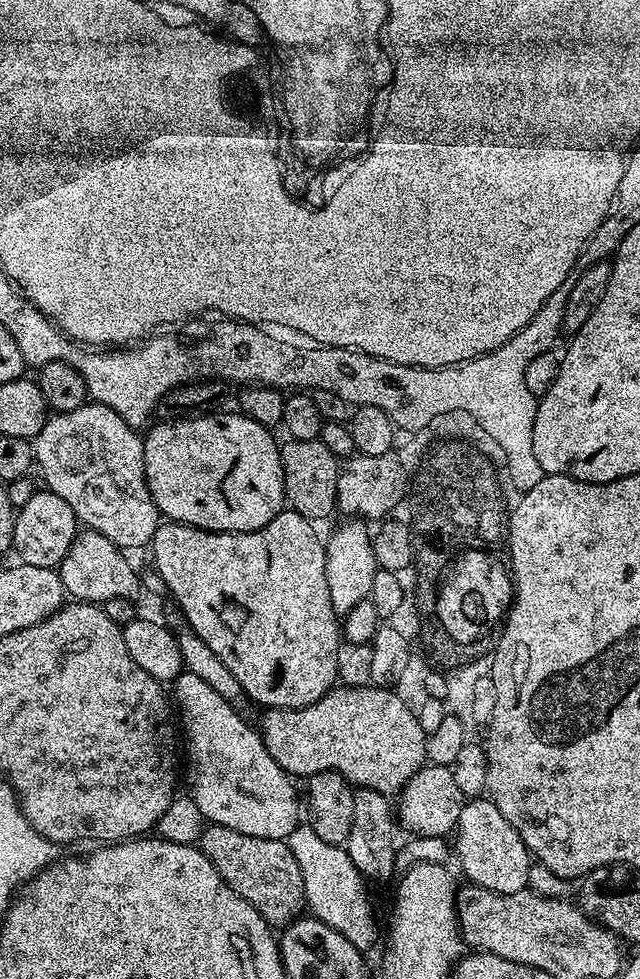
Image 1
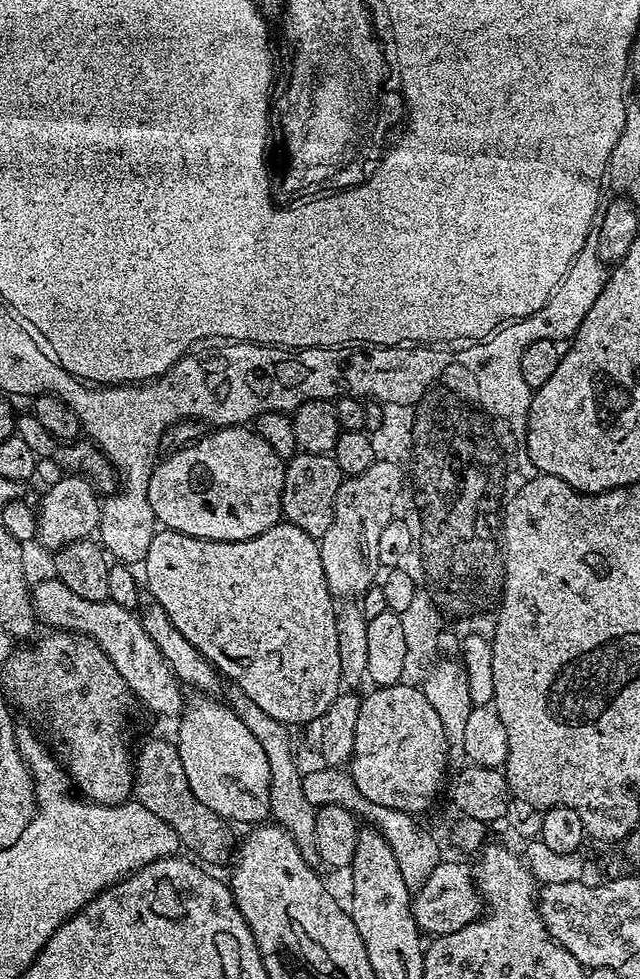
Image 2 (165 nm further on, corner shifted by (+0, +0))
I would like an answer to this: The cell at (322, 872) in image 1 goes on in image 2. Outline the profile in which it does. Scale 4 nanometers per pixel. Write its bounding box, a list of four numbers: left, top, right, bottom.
[226,685,316,857]

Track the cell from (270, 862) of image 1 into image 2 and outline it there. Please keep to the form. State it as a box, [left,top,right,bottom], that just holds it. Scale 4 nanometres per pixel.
[132,739,233,865]

